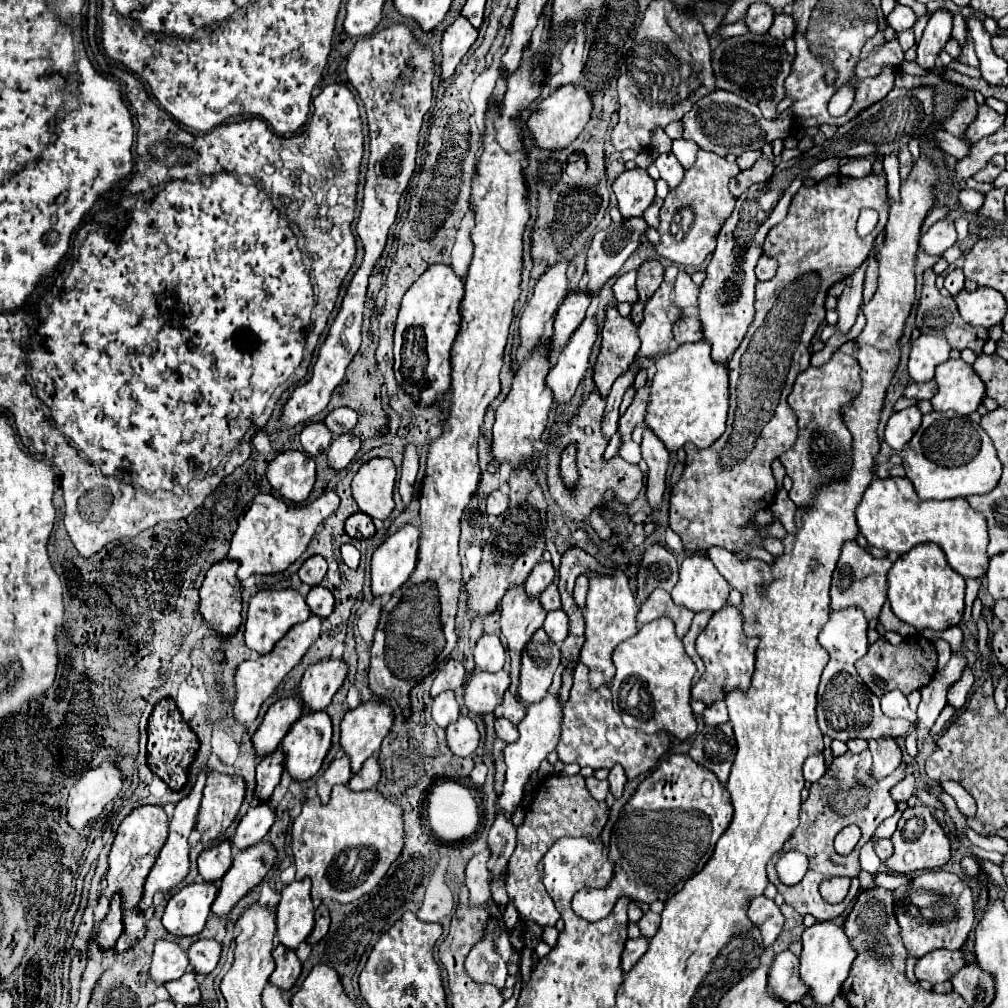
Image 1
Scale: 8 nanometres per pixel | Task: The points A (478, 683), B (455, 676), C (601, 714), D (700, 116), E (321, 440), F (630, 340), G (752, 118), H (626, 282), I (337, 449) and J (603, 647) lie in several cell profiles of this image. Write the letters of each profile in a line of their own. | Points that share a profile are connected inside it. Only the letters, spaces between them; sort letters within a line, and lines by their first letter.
A
B
C
D G
E
F
H
I
J

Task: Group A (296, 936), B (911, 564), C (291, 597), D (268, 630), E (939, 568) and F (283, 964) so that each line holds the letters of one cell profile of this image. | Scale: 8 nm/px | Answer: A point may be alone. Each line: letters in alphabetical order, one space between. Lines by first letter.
A
B E
C D
F

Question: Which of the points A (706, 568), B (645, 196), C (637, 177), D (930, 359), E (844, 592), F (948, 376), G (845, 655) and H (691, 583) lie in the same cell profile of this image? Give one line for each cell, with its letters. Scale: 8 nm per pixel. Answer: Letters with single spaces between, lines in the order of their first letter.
A H
B C
D
E
F
G

